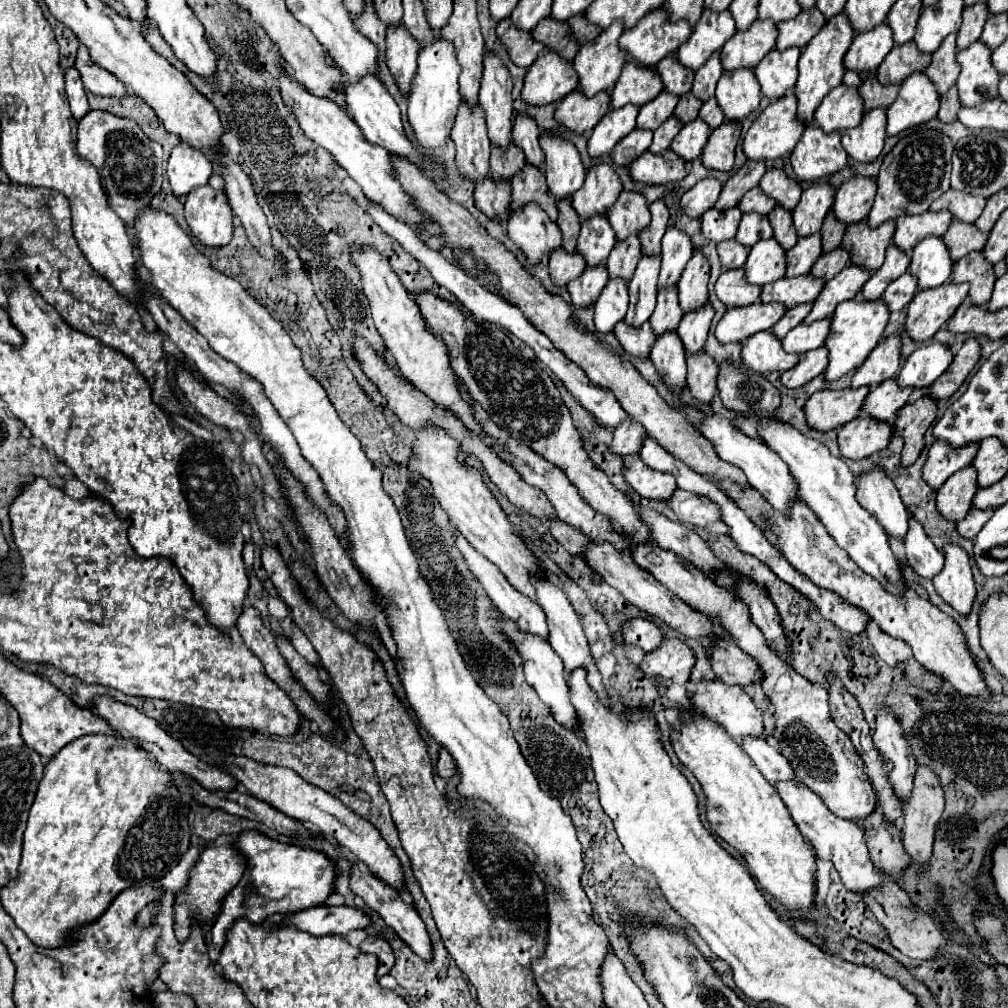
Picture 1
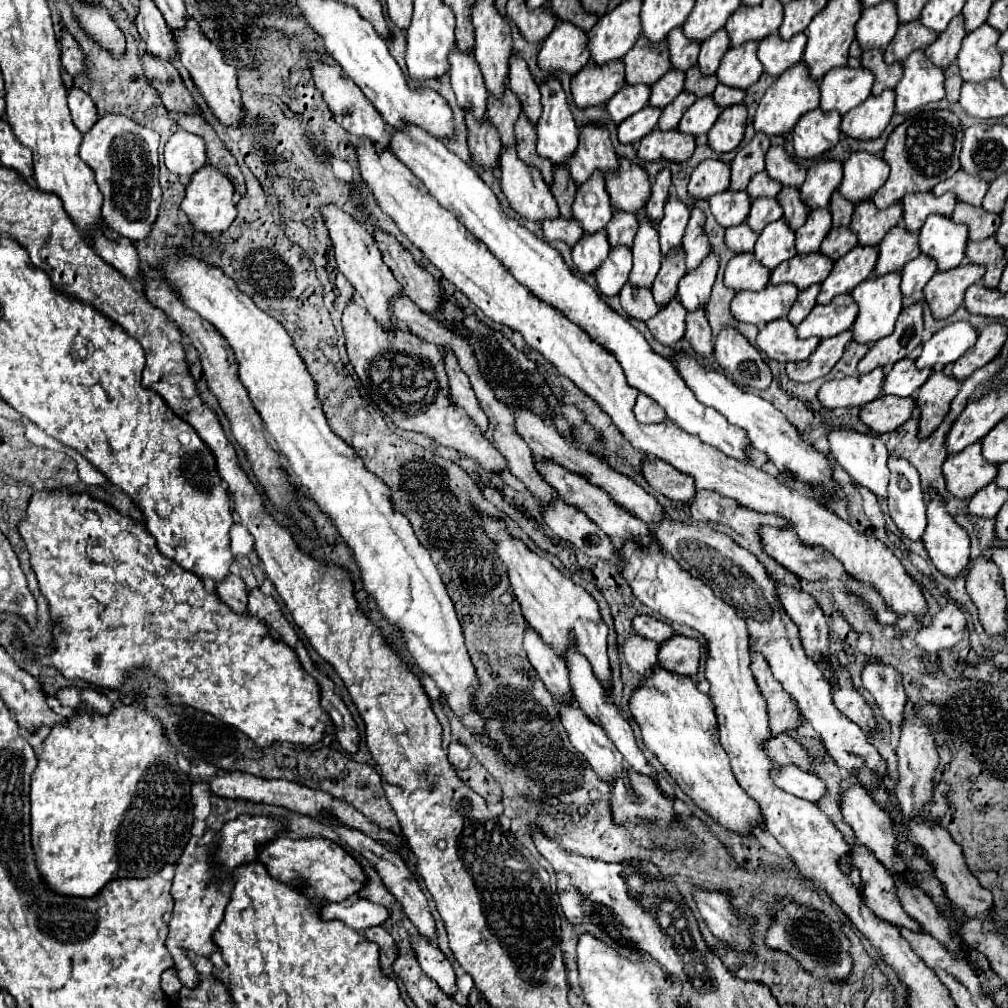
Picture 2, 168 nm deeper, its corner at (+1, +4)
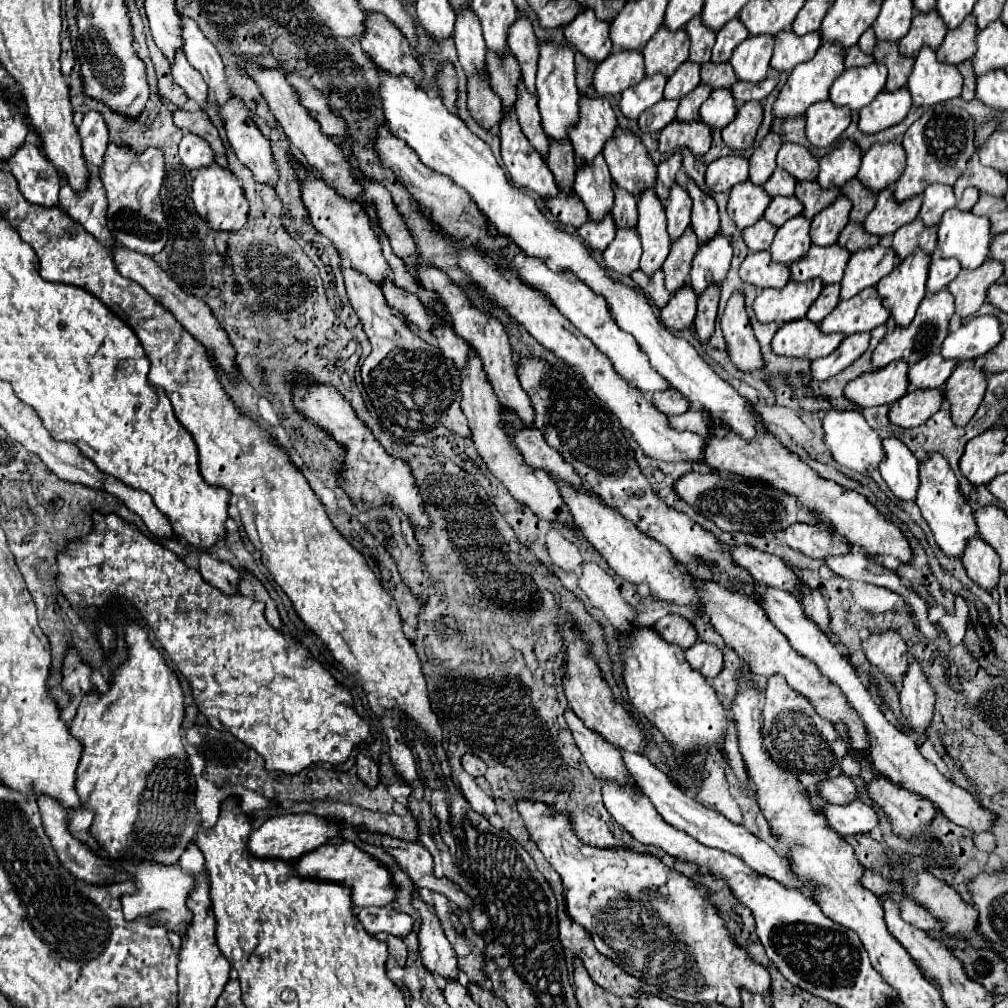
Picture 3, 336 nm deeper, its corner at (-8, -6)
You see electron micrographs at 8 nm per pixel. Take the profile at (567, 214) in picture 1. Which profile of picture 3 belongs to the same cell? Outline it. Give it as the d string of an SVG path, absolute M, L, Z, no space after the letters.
M550 140L550 152L548 152L546 164L552 170L558 188L562 192L570 194L576 172L578 172L578 164L576 164L574 152L572 152L570 140L566 140L566 144L552 144L552 140Z

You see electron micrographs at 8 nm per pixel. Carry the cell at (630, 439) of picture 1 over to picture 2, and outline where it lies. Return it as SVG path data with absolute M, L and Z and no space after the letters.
M639 394L639 396L637 396L635 416L637 416L637 420L643 422L643 424L647 424L647 422L663 422L663 420L667 418L665 412L661 410L661 406L659 406L653 398L649 398L649 396L645 396L645 394Z

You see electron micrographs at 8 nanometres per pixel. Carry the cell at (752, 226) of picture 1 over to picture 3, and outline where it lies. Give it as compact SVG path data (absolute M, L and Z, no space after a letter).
M778 196L778 198L772 198L770 206L766 208L764 220L768 220L772 226L780 228L786 220L798 216L800 212L802 212L802 204L794 196L790 196L790 198Z

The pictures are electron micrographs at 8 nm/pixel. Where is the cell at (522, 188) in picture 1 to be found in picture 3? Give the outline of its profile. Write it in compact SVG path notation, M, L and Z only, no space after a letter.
M520 82L518 84L518 100L516 100L516 116L518 116L518 122L528 138L528 142L532 144L532 148L536 152L540 152L542 158L548 156L548 136L544 136L544 130L542 130L542 118L540 118L540 112L538 112L538 104L536 104L536 96L532 96L524 84Z

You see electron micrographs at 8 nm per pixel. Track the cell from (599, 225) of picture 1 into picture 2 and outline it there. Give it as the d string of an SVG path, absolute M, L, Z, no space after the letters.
M593 174L591 182L577 186L573 214L587 234L603 230L607 226L607 222L611 220L611 202L607 198L603 174Z

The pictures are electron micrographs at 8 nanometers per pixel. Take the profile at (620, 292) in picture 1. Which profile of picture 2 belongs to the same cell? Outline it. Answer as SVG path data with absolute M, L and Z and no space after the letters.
M613 246L609 256L603 260L599 270L595 270L599 292L605 296L619 294L631 272L631 248Z

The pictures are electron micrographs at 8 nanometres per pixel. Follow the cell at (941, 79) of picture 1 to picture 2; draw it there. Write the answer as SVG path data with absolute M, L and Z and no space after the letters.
M959 14L949 22L947 30L943 34L939 34L937 40L931 46L927 46L923 52L931 62L935 62L939 68L945 70L951 62L955 62L965 34L967 32L963 28L963 14Z

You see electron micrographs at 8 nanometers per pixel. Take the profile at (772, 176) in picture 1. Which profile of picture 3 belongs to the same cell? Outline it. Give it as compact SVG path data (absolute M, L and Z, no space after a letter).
M782 144L778 152L778 166L784 168L798 182L814 182L818 176L818 160L800 144Z

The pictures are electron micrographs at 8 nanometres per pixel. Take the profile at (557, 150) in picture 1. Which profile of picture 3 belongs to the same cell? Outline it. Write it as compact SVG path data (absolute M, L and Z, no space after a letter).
M552 42L540 44L536 92L538 92L538 108L542 114L542 126L546 136L556 142L564 142L568 138L568 130L578 124L578 116L580 116L580 108L578 108L580 92L576 88L576 76L574 76L574 52L568 46L556 46Z

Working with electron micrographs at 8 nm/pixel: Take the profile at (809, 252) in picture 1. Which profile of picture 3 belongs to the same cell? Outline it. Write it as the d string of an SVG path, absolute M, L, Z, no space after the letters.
M838 198L834 204L824 208L824 212L816 214L810 228L810 238L814 246L832 246L838 240L838 234L848 224L850 202L846 198Z

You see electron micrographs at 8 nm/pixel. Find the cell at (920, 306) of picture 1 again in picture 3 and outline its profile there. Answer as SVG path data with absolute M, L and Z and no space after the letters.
M986 260L976 270L962 270L950 284L948 292L954 296L956 314L960 318L972 316L986 298L986 290L1000 280L1002 276L1002 264L996 260Z

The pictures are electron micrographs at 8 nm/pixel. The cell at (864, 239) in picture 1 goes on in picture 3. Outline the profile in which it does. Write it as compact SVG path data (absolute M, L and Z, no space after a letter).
M884 190L884 192L878 194L876 206L868 214L868 218L864 220L862 226L868 234L880 236L880 238L890 236L900 226L916 220L920 204L922 204L922 198L908 200L908 204L896 204L896 200L892 196L892 190Z

